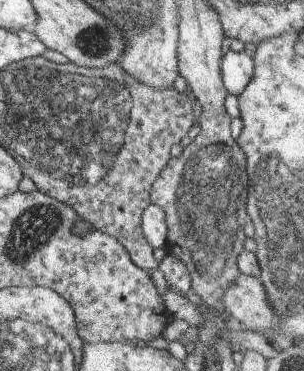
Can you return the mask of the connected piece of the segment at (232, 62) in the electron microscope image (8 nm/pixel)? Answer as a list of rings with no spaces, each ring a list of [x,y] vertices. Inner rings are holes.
[[[228,50],[221,56],[219,70],[227,93],[237,96],[253,76],[253,61],[243,51]]]

